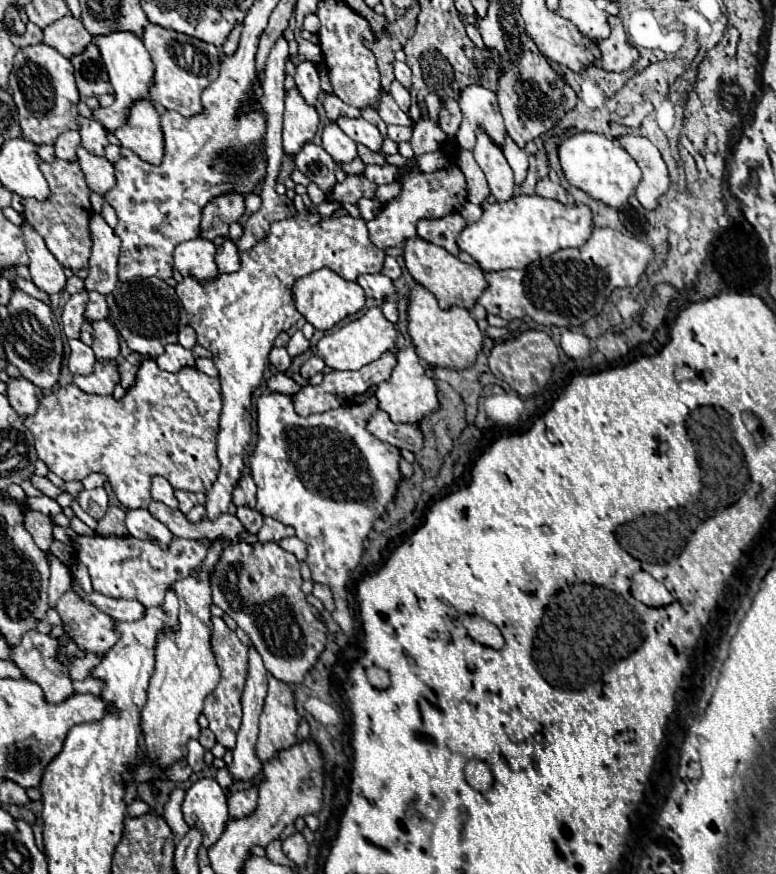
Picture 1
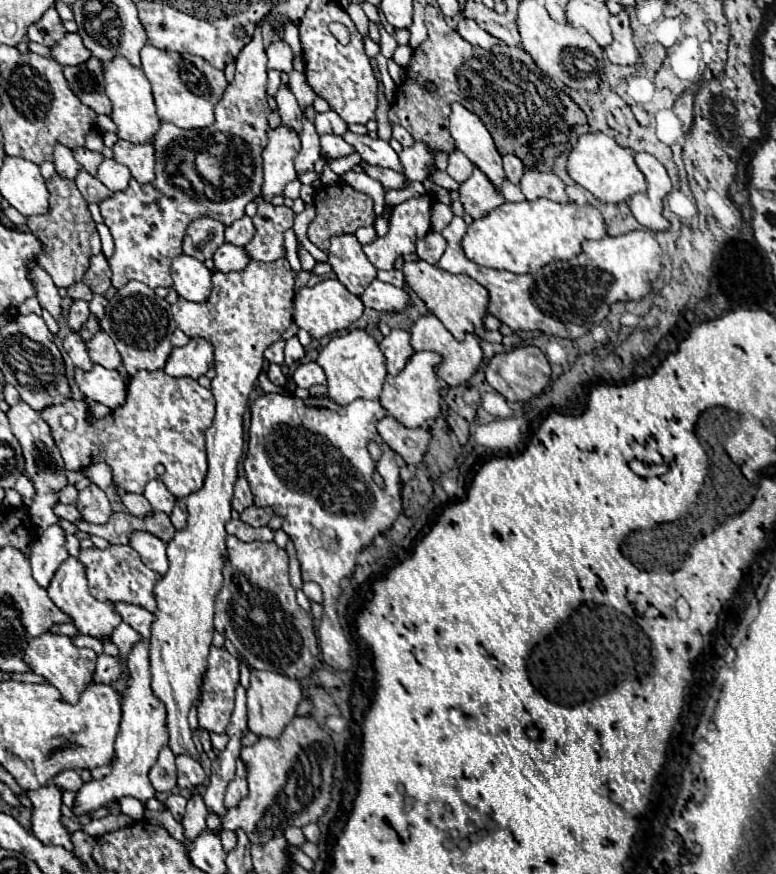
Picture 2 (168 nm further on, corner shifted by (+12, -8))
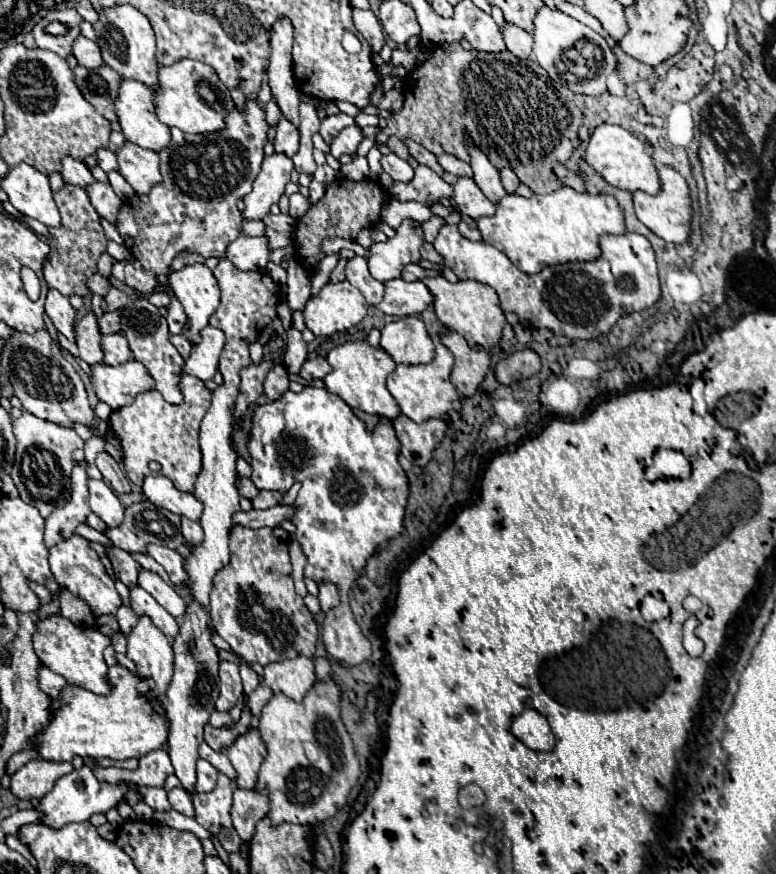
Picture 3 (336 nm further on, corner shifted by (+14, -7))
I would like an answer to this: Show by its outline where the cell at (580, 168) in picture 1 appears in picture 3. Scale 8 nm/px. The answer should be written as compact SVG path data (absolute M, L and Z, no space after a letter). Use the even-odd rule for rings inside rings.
M599 125L593 129L589 137L587 151L583 155L587 165L595 169L609 185L623 189L623 191L645 191L649 195L659 193L659 175L655 169L655 163L647 151L647 145L633 133L617 127L617 125Z

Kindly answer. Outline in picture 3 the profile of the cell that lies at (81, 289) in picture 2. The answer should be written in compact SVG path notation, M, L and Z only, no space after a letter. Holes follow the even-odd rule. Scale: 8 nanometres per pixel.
M91 275L89 279L87 279L87 283L85 283L87 287L89 287L89 291L93 293L93 295L99 295L99 297L105 297L105 293L109 291L109 281L105 279L105 277L101 277L101 275Z

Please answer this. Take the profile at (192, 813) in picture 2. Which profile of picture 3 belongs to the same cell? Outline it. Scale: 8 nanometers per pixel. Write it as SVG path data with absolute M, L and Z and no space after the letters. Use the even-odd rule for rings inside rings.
M189 603L187 613L183 617L183 623L179 627L179 635L173 643L175 653L175 675L167 689L165 699L165 719L169 727L169 739L167 739L167 751L171 757L171 763L175 767L175 775L181 781L183 789L193 797L195 791L195 761L199 759L197 747L203 741L203 727L207 725L207 719L213 711L213 703L219 695L219 657L217 649L211 643L211 627L209 627L209 613L199 603Z

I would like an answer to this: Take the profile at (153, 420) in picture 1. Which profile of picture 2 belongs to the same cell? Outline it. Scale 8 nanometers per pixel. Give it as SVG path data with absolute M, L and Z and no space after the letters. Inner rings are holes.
M163 370L159 372L137 372L137 376L131 378L129 390L127 390L127 402L119 408L115 408L111 414L97 422L87 422L87 404L83 400L67 400L67 404L59 404L55 408L45 408L41 416L47 420L47 424L53 428L55 444L61 450L61 456L65 460L67 470L83 470L97 462L107 462L113 468L113 484L119 488L119 494L123 492L137 492L143 494L143 488L149 480L163 480L171 494L177 498L187 498L191 492L197 492L203 486L205 474L207 474L207 456L205 456L205 430L211 426L215 416L215 398L211 390L199 386L193 378L173 378L167 376ZM71 414L75 416L77 424L73 430L65 430L61 426L61 416ZM163 464L165 472L159 476L155 472L155 466Z

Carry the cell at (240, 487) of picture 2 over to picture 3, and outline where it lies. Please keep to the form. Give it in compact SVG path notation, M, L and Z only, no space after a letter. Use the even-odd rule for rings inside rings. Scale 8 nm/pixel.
M249 477L237 479L237 489L239 489L239 495L245 499L255 499L259 493L259 489L253 485L253 481Z

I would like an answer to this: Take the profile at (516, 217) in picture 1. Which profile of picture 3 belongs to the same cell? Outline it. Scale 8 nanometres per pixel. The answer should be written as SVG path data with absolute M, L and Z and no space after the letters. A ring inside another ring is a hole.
M561 187L553 193L533 195L529 199L505 195L495 207L495 215L477 219L477 229L485 243L497 247L525 273L537 273L547 265L569 261L593 261L599 257L597 239L601 235L625 233L623 213L611 195L589 195Z

